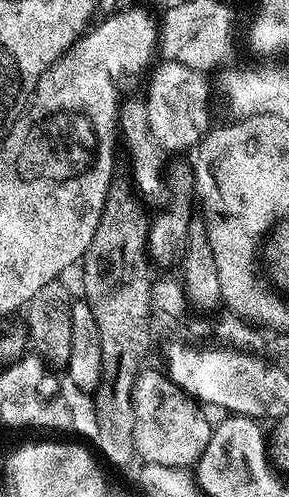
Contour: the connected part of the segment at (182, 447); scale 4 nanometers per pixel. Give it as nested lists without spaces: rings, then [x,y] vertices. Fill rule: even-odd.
[[[151,365],[144,366],[133,385],[135,448],[139,451],[140,460],[153,466],[194,468],[213,434],[213,423],[207,420],[206,413],[166,373],[154,371]]]

